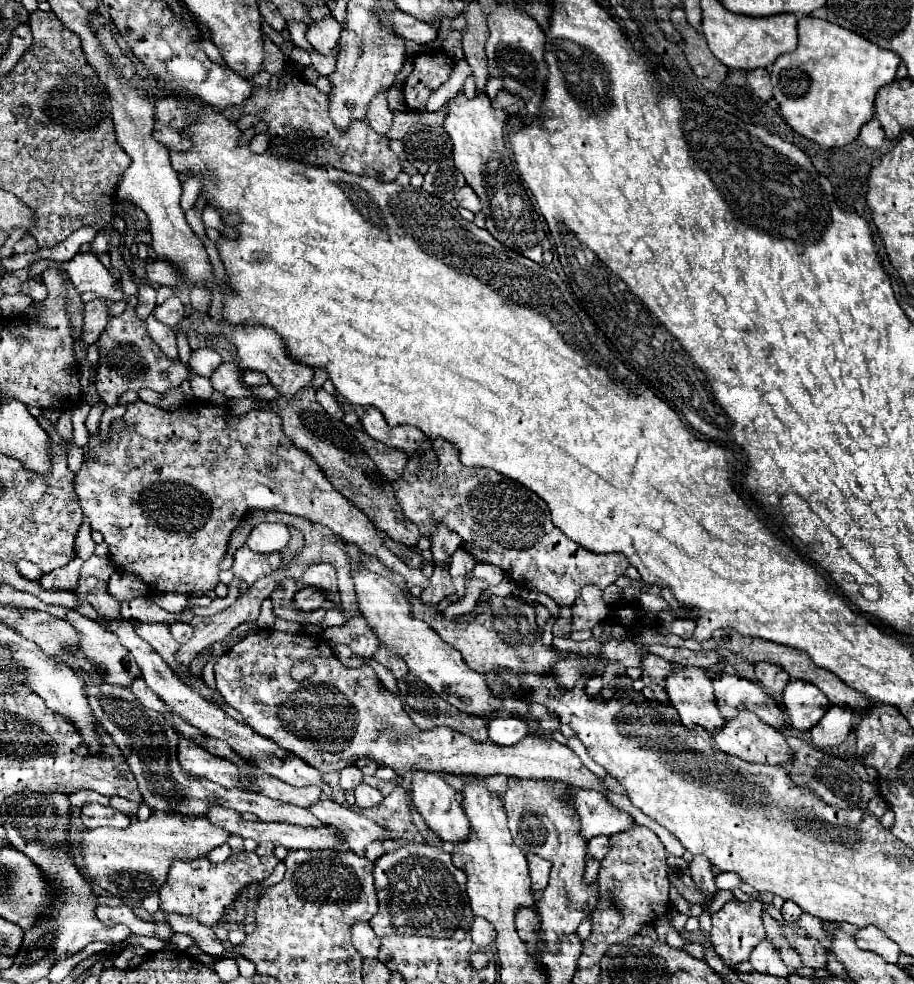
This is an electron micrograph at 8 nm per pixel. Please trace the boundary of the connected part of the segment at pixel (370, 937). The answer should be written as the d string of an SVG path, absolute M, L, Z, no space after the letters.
M356 922L356 926L352 928L352 944L364 958L376 958L378 956L380 940L368 922Z

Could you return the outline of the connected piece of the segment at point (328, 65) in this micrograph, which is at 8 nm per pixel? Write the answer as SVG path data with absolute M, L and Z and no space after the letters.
M310 50L308 54L310 54L310 58L312 58L312 66L314 66L322 76L328 76L330 72L336 70L336 58L334 58L334 56L318 54L316 50Z

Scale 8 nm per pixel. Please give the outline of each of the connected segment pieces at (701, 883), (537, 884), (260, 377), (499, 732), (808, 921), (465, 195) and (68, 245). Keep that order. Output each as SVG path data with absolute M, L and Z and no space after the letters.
M696 856L692 862L690 862L690 874L692 874L692 880L696 884L698 890L704 890L706 894L712 894L716 890L716 884L714 884L714 874L710 870L710 862L702 856Z
M526 854L528 858L528 868L530 868L530 880L532 880L532 890L538 894L546 888L548 884L548 874L550 874L550 862L536 856L536 854Z
M247 370L244 371L242 379L246 384L250 386L261 386L261 385L270 384L270 382L268 382L268 378L266 378L264 374L252 371L247 372Z
M498 718L490 722L488 734L492 742L502 746L512 746L514 742L520 742L528 734L528 726L518 718L506 718L506 720Z
M802 914L796 924L806 932L806 936L816 938L824 948L830 948L830 934L826 934L826 930L822 930L822 922L810 914Z
M462 186L462 188L456 192L454 198L458 200L458 204L460 204L462 208L472 210L474 214L480 212L480 200L478 200L478 196L474 194L474 190L472 190L470 186Z
M84 226L84 230L76 230L70 238L66 238L64 242L52 246L52 248L40 248L36 250L36 256L38 260L52 260L52 262L68 262L70 258L74 258L78 254L78 248L86 242L92 242L96 236L96 230L94 226Z

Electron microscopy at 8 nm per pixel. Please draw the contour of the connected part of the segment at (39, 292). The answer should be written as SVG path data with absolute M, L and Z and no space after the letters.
M28 278L26 282L22 282L20 286L20 292L30 296L34 302L40 302L46 298L48 290L46 290L46 284L40 280L40 278Z

